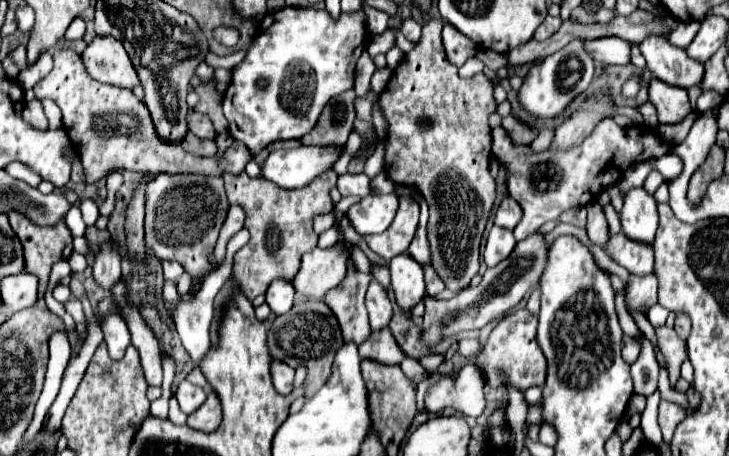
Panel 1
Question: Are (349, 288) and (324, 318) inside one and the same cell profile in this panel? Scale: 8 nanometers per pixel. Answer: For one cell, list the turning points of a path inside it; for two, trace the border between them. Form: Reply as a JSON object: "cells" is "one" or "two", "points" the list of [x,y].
{"cells":"two","points":[[323,299],[329,305],[329,308],[331,308],[333,314],[335,314],[337,320],[339,321],[342,330],[342,335],[344,338],[344,343]]}

